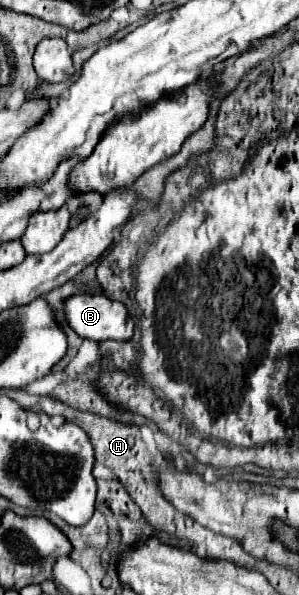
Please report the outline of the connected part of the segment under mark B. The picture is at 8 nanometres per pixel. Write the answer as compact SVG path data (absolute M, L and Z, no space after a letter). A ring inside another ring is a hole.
M74 294L66 298L64 318L80 338L96 342L130 340L134 332L126 306L102 294Z

